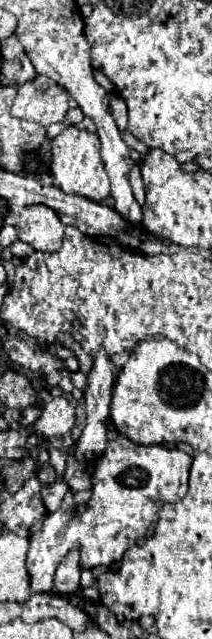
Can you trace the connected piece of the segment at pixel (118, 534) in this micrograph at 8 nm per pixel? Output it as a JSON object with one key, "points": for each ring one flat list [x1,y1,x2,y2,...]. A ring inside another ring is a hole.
{"points":[[119,434,111,440,105,452,99,456,91,474,93,498,79,514,69,518,65,512,49,512,43,528,31,536,27,552,27,576,31,592,51,592,55,568,61,558,75,546,81,550,81,566,97,568,109,566,135,544,137,538,146,535,149,527,157,521,157,510,165,502,177,502,187,492,187,472,191,456,177,448,143,446,133,444,127,436]]}

